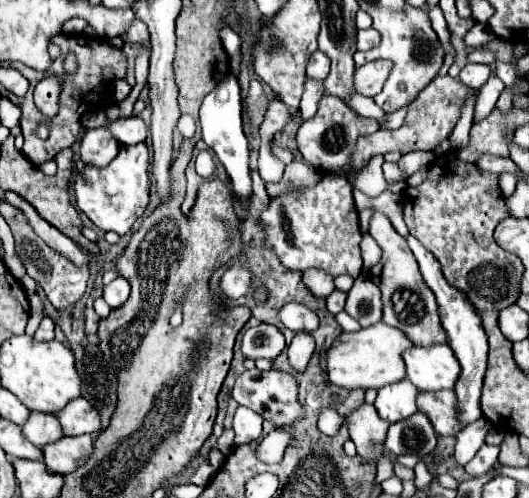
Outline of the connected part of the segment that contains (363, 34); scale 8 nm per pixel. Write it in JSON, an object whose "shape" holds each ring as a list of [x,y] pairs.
{"shape":[[[369,27],[369,29],[361,29],[361,31],[357,31],[357,47],[359,47],[359,51],[369,51],[369,49],[373,49],[375,45],[379,45],[379,33],[373,29],[373,27]]]}

